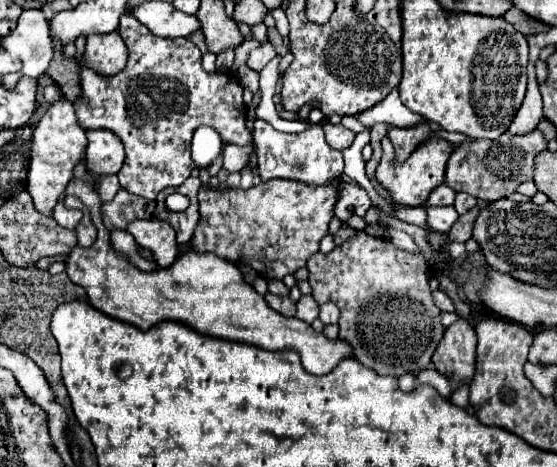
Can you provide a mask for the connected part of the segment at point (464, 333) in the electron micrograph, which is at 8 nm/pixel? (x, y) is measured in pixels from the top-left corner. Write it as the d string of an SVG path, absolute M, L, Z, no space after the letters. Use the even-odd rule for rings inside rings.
M457 316L457 320L445 328L441 344L435 348L433 366L449 376L457 388L461 380L471 378L475 372L475 346L477 336L471 324L463 316Z

